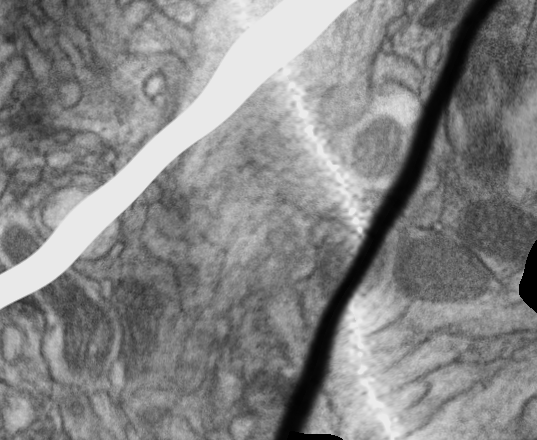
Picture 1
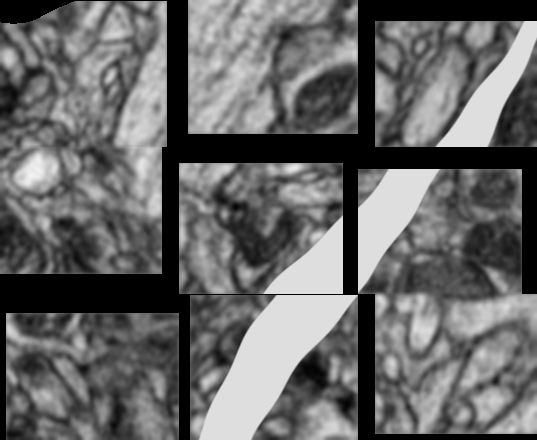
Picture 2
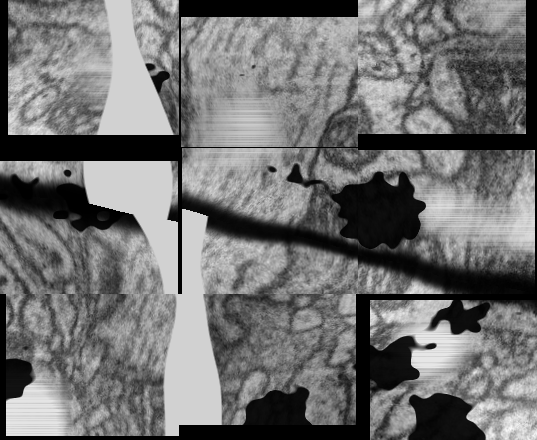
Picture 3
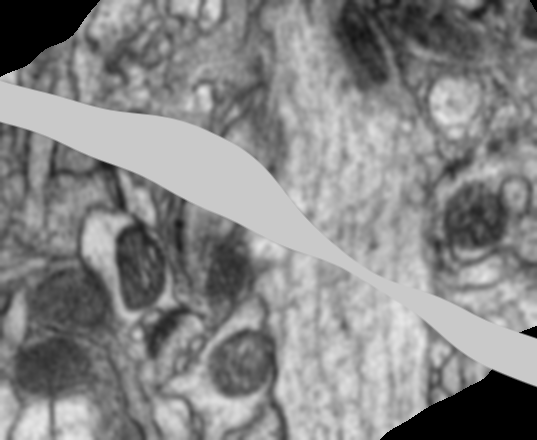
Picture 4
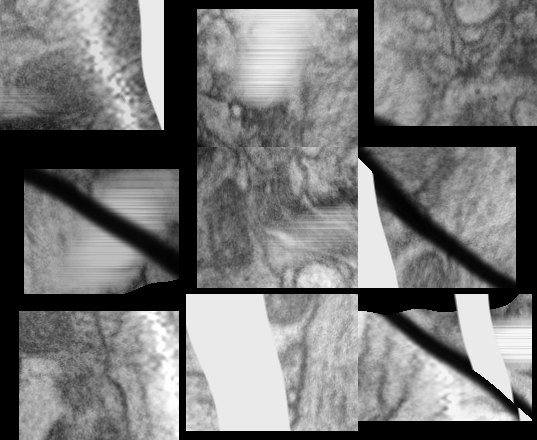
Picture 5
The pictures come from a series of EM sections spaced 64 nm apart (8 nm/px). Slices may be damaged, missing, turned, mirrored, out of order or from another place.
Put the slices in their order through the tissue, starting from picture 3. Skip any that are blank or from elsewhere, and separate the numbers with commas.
3, 4, 5, 1, 2

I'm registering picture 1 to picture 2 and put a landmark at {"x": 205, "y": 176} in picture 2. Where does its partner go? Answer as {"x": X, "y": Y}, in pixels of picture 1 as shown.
{"x": 315, "y": 193}

